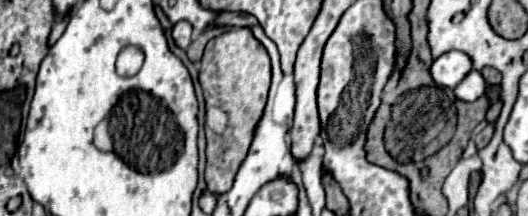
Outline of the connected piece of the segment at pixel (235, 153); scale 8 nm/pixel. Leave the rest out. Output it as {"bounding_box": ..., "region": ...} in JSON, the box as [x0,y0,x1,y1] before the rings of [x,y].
{"bounding_box":[199,28,271,194],"region":[[[231,28],[207,42],[205,54],[201,58],[199,82],[203,86],[207,104],[221,108],[229,116],[229,124],[225,132],[219,136],[219,142],[207,144],[207,168],[205,168],[205,182],[209,192],[223,194],[233,186],[235,174],[249,152],[255,126],[265,110],[265,100],[271,86],[269,54],[249,28]]]}

